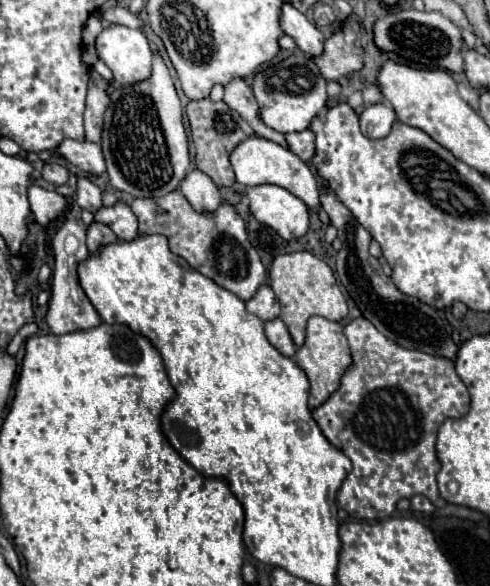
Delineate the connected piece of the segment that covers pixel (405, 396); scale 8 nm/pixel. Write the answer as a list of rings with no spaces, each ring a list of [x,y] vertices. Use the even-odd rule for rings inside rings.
[[[363,316],[345,324],[345,336],[349,340],[353,362],[345,370],[341,386],[319,408],[313,410],[313,420],[321,428],[323,436],[353,462],[353,470],[347,474],[337,492],[337,506],[343,508],[351,518],[359,520],[385,520],[395,512],[401,498],[413,498],[415,494],[423,494],[435,506],[443,506],[445,500],[441,498],[435,480],[441,466],[435,454],[437,430],[447,418],[463,418],[471,406],[469,392],[457,376],[455,364],[445,358],[435,358],[419,350],[405,350],[397,346]],[[367,352],[377,352],[385,360],[387,368],[383,374],[369,374],[363,364],[363,356]]]

